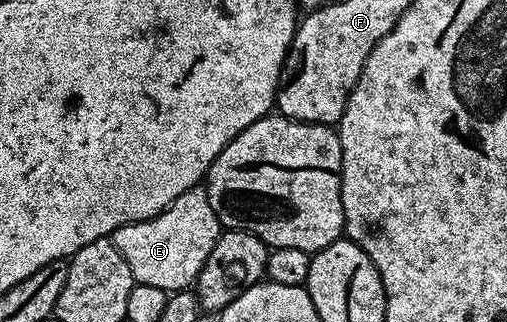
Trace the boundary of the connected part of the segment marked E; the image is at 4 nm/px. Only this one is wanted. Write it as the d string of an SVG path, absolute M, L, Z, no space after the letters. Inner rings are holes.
M193 187L149 221L130 222L112 234L112 242L129 264L137 284L150 284L168 292L188 289L216 246L223 229L209 205L206 189Z

